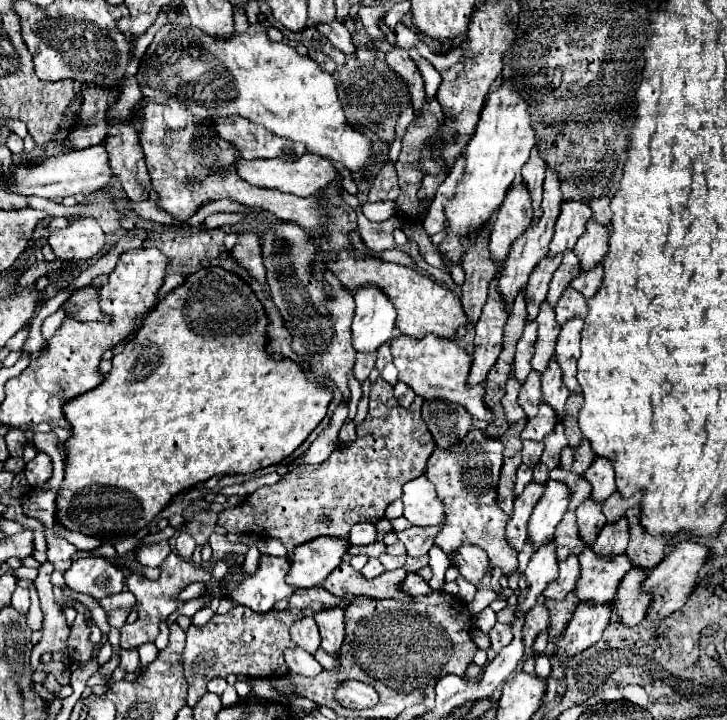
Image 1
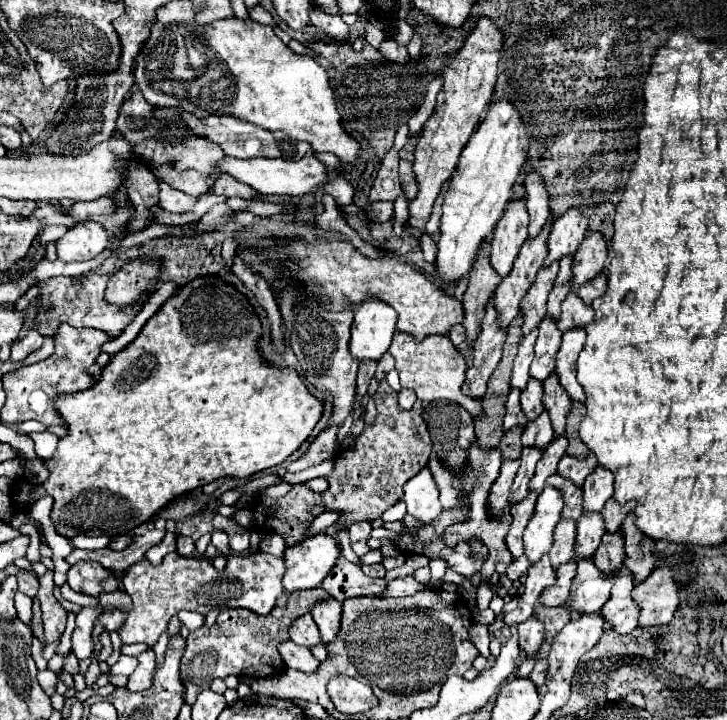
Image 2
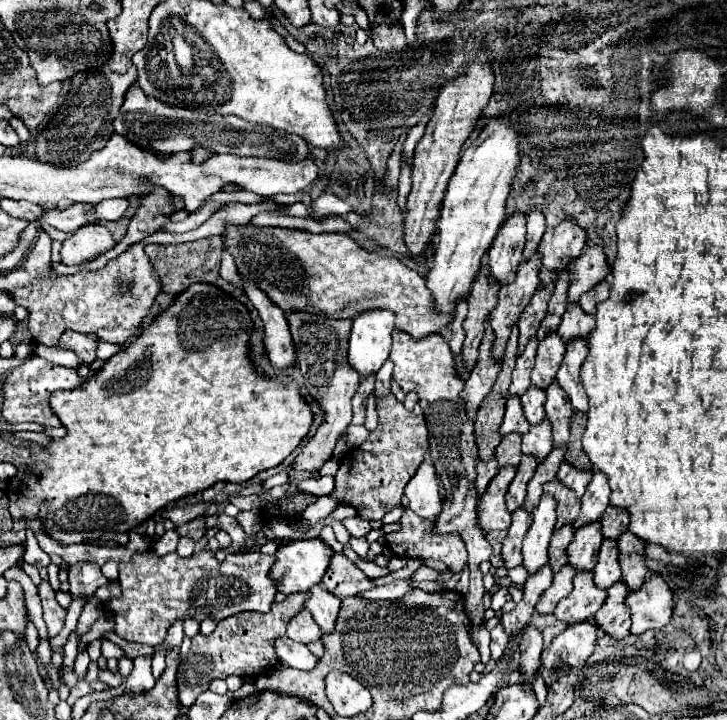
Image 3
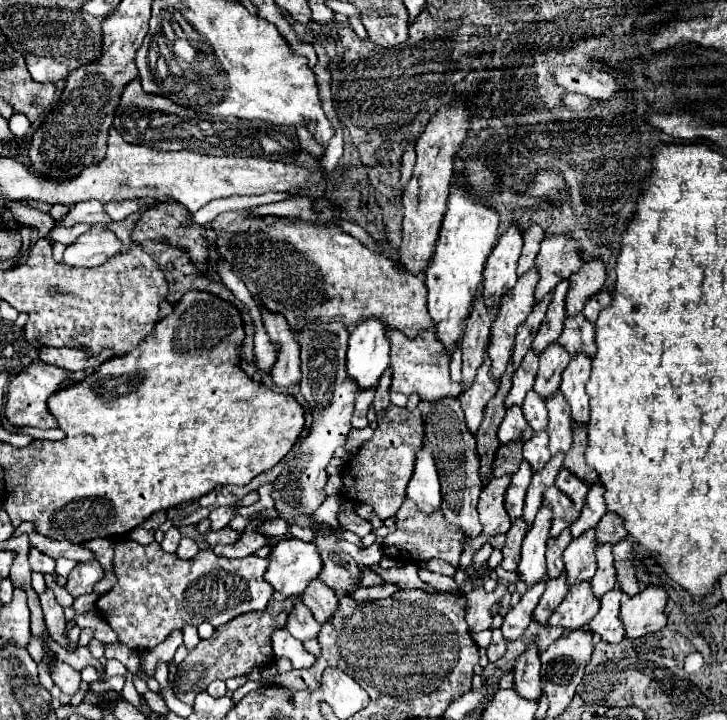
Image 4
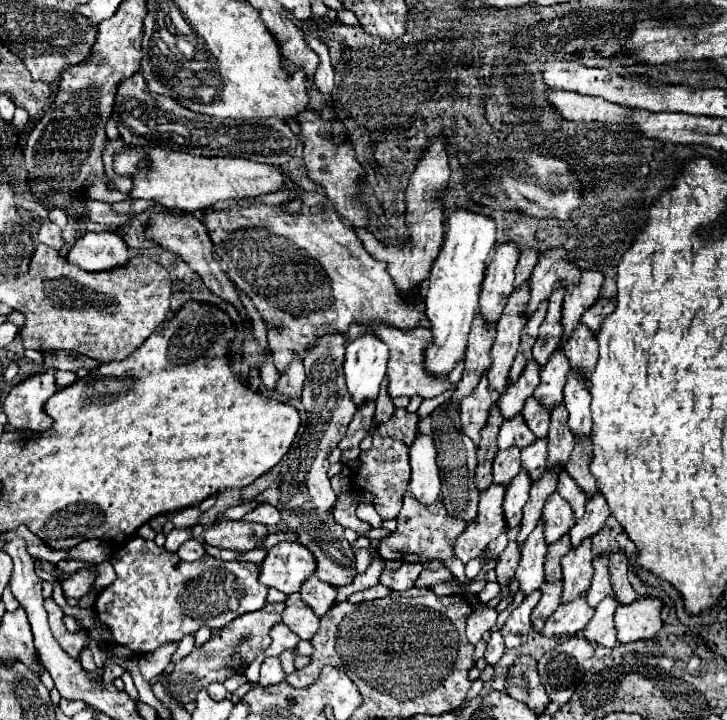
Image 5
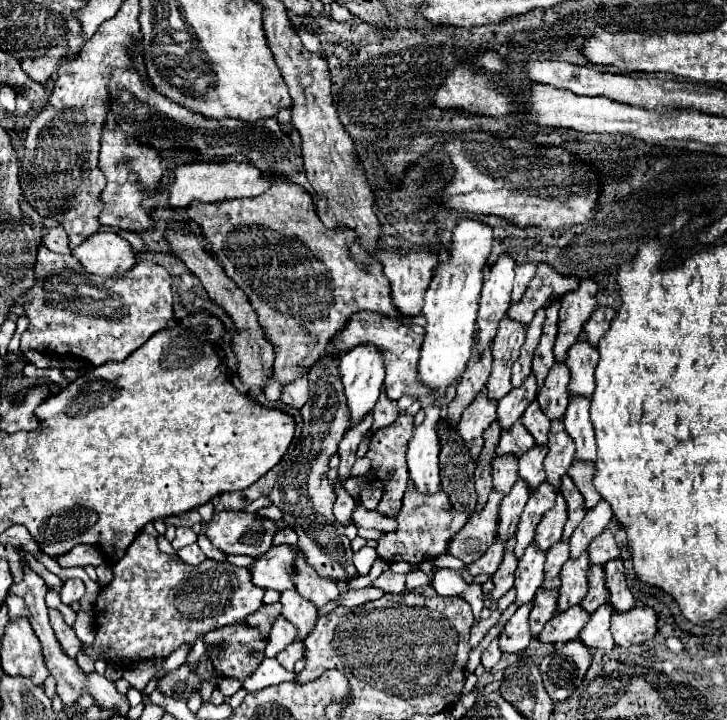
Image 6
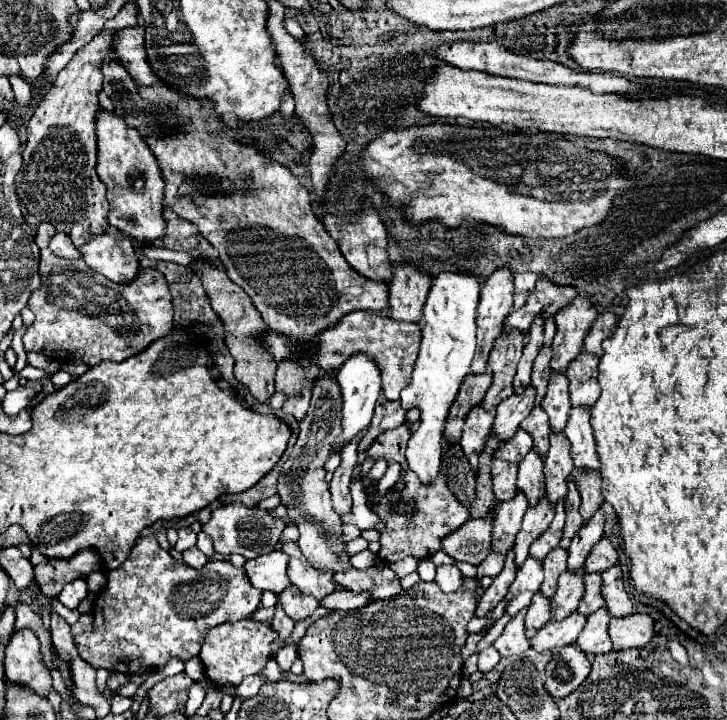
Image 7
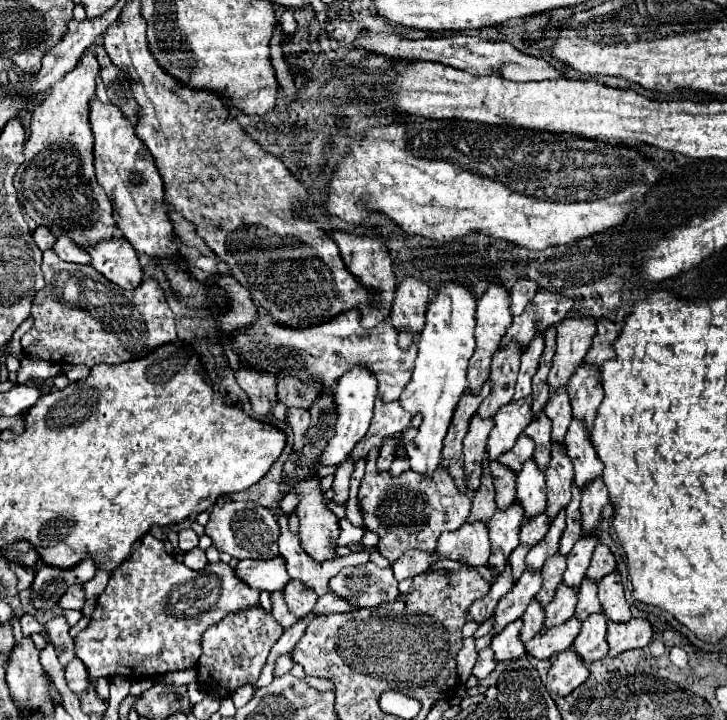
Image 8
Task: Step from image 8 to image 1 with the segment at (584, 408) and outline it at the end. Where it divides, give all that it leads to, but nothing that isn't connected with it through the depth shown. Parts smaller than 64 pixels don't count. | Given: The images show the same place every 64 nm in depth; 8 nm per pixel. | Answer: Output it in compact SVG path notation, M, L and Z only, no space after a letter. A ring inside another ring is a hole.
M566 288L566 292L562 294L562 298L558 300L558 304L554 308L556 322L562 326L562 324L566 324L566 320L584 318L586 310L588 310L586 298L580 292L576 292L574 288Z

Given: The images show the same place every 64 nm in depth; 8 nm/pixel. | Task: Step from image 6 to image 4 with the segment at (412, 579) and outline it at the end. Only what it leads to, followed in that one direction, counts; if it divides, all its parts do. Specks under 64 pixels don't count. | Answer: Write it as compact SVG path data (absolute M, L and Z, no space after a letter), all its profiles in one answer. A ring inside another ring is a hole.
M426 568L420 570L420 580L430 584L434 590L446 590L446 592L452 592L454 590L454 580L450 576L444 576L444 574L434 574Z

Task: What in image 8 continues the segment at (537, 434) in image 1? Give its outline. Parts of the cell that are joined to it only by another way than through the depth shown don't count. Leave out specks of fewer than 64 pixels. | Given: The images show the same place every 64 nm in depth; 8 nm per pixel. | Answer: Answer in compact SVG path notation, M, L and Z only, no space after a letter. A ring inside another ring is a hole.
M528 460L518 476L516 500L526 512L526 520L530 520L530 516L538 516L538 512L544 512L546 508L546 482L534 460Z

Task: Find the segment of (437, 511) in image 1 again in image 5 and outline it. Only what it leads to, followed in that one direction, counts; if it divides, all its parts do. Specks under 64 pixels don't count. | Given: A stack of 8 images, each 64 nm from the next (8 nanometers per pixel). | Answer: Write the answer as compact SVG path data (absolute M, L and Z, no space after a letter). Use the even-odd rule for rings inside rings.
M418 432L414 444L410 446L410 492L422 502L432 504L440 498L440 478L436 466L436 446L432 436Z

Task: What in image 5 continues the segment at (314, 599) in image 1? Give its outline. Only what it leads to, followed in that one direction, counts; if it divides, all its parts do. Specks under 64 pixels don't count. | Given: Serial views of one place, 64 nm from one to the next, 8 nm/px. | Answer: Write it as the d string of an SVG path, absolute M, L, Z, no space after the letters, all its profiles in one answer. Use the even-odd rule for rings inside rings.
M284 602L278 604L266 604L262 610L256 612L248 612L246 616L238 616L238 620L230 622L230 626L218 630L202 648L192 650L190 656L186 656L182 662L178 662L174 666L174 672L168 674L168 682L170 682L170 694L182 702L188 704L196 698L198 690L210 686L210 684L218 682L223 683L226 678L230 678L234 674L234 670L228 666L228 662L232 660L232 654L238 652L242 660L246 660L246 664L250 664L256 656L260 656L266 646L270 644L270 628L274 624L278 624L282 620L282 612L284 612Z

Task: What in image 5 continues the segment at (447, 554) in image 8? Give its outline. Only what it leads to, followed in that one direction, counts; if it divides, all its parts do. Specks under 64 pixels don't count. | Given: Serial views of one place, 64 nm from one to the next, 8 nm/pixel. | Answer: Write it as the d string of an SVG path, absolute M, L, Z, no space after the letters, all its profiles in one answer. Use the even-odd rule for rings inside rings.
M492 484L486 492L482 492L478 504L478 520L474 520L474 524L468 524L466 530L454 542L456 558L460 558L464 564L472 558L478 558L486 550L490 540L506 532L502 500L504 488L498 484Z

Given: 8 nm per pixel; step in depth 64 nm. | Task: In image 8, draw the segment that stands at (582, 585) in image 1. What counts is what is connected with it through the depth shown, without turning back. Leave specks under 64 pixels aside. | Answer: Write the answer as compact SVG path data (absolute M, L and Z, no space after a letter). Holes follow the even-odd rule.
M570 618L562 626L542 630L540 634L524 643L526 652L538 660L544 660L544 658L556 656L558 652L568 650L580 632L580 624L582 624L580 620Z

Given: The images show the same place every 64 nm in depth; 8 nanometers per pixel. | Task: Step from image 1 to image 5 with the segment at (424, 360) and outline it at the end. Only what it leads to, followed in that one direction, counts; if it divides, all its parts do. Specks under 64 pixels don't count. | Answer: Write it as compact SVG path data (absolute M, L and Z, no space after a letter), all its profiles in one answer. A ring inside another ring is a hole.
M350 324L348 342L356 340L362 334L374 334L384 344L388 344L388 354L390 354L390 358L388 358L388 394L392 398L398 398L398 396L434 398L434 396L440 396L442 392L452 388L452 384L448 380L434 378L424 370L424 348L432 338L428 328L416 326L416 328L408 330L408 332L404 332L404 330L398 330L398 328L388 326L388 324Z

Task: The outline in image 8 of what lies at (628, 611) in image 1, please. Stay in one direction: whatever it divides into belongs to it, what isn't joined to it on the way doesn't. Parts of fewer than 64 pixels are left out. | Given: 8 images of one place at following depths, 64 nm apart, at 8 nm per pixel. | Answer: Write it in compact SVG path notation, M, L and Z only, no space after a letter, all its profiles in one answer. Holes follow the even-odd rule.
M602 612L588 616L582 622L580 634L574 640L574 650L580 656L582 662L596 662L602 660L608 654L608 644L606 644L606 616Z

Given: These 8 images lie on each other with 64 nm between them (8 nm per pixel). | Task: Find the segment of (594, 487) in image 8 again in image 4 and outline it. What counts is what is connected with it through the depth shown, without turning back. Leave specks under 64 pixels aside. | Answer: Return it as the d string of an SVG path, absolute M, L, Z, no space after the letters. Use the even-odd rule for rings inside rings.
M574 428L574 442L572 450L564 458L564 468L570 470L576 478L586 482L588 486L592 486L598 482L598 474L592 472L590 466L586 466L584 452L586 452L586 428Z

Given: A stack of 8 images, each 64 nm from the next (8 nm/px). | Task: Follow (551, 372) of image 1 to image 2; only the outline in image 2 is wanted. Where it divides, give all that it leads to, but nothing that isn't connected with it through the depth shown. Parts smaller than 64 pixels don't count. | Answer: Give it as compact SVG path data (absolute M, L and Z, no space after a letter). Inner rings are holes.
M552 374L544 382L544 408L550 414L556 436L562 436L566 432L566 416L570 412L570 406L572 406L572 400L568 392L560 386L558 376Z

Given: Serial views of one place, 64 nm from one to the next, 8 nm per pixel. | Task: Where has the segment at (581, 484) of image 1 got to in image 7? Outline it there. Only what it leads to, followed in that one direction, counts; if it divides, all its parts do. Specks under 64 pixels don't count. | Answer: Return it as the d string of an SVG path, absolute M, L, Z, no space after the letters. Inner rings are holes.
M558 502L558 506L556 506L556 516L554 516L550 528L530 546L530 556L534 556L536 560L544 560L546 554L558 546L558 542L560 542L560 538L562 538L564 520L566 520L564 502Z

